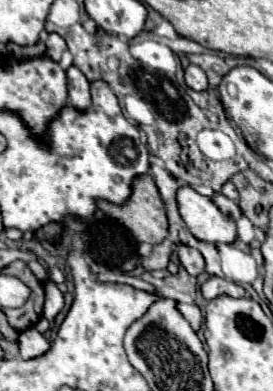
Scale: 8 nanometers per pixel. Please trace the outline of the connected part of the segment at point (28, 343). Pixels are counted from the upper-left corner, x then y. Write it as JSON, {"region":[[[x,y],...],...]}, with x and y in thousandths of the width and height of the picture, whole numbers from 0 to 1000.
{"region":[[[103,839],[73,854],[66,864],[66,880],[73,880],[73,910],[88,921],[110,921],[110,916],[139,916],[154,910],[161,900],[176,900],[176,870],[132,844],[132,839]]]}

